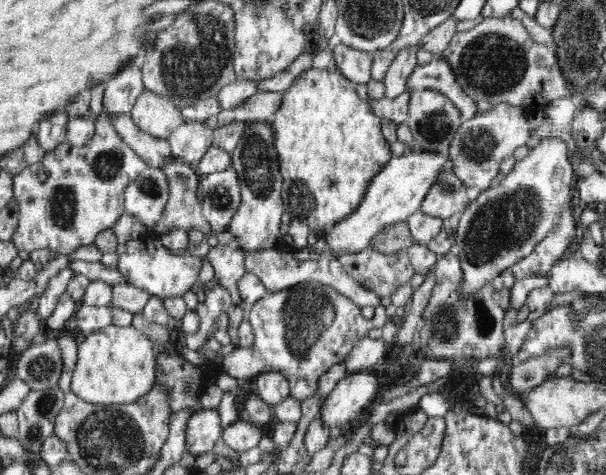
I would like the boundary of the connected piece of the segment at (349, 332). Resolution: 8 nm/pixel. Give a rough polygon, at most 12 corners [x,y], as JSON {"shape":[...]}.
{"shape":[[299,282],[250,307],[253,344],[223,357],[238,418],[253,376],[301,402],[369,330],[332,286]]}

